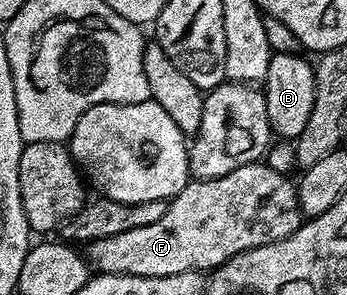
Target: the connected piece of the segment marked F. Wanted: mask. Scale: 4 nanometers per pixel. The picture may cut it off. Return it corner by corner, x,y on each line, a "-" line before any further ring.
262,160
234,168
233,172
214,180
189,180
186,188
182,188
182,192
168,202
166,213
155,224
146,224
146,228
132,228
130,232
120,232
118,236
106,236
87,243
86,261
93,271
102,274
129,274
147,278
165,278
191,270
211,272
247,250
286,240
302,225
304,217
300,213
296,186
290,181
287,175
272,170

